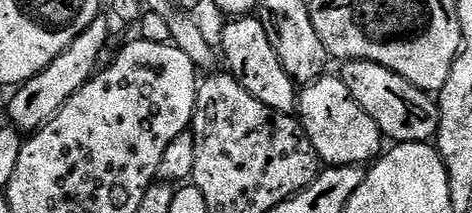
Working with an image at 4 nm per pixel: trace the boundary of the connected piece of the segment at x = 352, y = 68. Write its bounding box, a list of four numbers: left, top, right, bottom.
[341,61,439,143]

